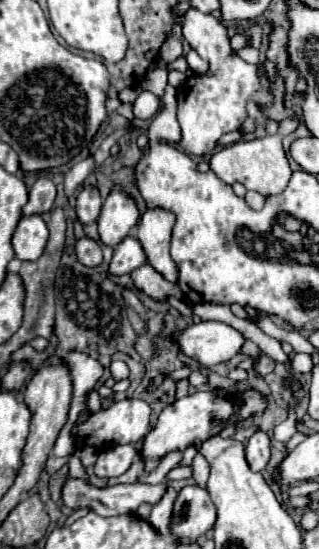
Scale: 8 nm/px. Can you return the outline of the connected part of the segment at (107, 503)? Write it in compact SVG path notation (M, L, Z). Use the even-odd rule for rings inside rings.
M68 476L62 484L62 502L64 502L64 506L68 506L72 510L88 508L100 516L118 516L118 514L134 514L138 510L138 506L144 502L156 504L162 498L164 490L166 490L166 484L150 486L150 484L140 484L140 482L138 484L118 484L118 486L98 488L98 486L90 484L88 480Z

